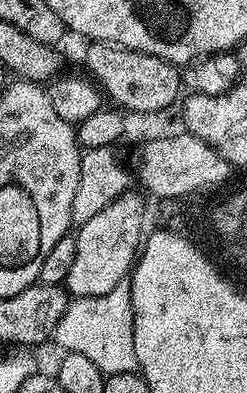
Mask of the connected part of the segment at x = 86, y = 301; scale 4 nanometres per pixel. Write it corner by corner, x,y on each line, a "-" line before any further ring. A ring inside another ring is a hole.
121,280
115,290
105,295
73,298
57,323
52,339
63,348
63,352
87,356
106,376
135,372
138,360
129,280

